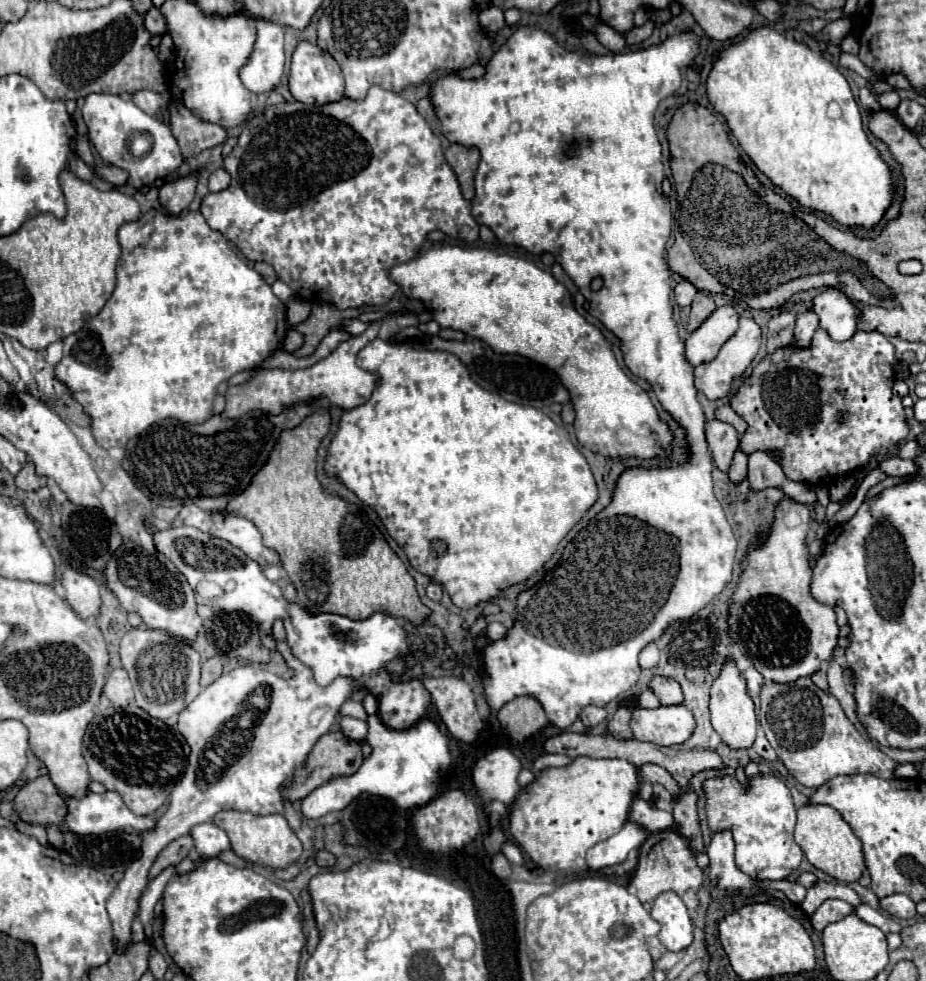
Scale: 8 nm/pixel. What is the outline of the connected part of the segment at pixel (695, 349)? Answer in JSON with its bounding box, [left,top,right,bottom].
[687,306,739,366]

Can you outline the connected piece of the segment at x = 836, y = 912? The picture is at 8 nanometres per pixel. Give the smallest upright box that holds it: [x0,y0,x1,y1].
[811,898,855,932]

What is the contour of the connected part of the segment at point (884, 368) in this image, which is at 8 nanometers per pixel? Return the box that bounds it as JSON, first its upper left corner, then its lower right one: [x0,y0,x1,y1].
[731,328,909,486]

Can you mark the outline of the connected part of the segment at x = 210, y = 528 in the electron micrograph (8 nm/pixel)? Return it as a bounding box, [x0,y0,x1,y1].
[171,504,281,566]

